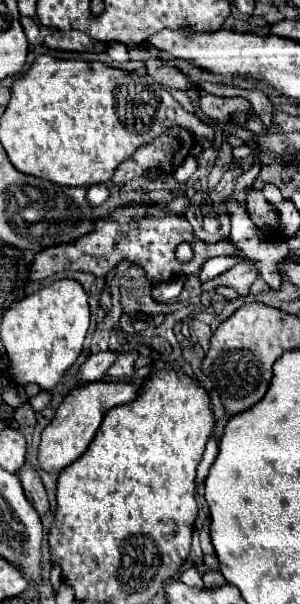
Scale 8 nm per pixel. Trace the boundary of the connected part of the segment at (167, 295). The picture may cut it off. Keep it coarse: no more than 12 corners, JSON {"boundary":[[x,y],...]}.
{"boundary":[[180,277],[153,284],[151,298],[167,302],[177,297],[183,289]]}

